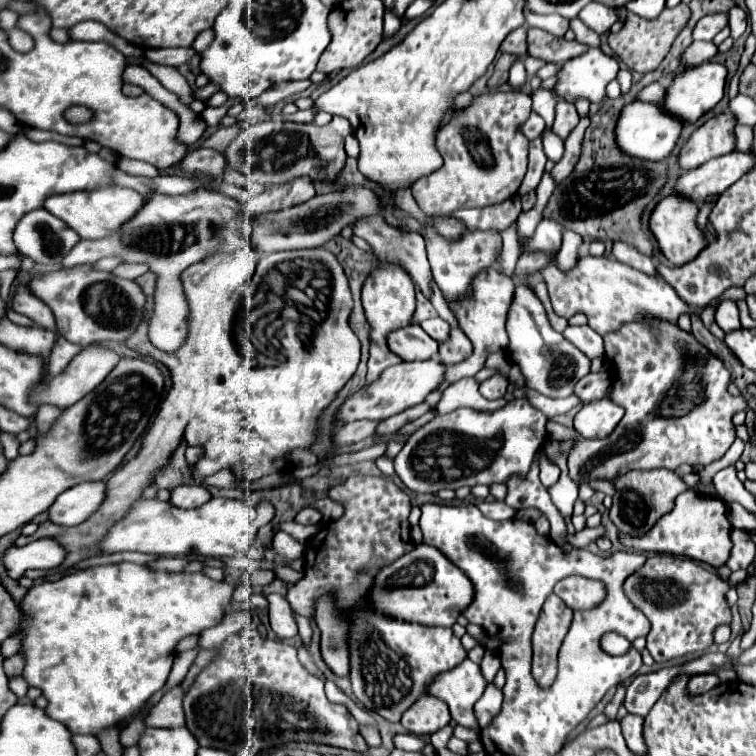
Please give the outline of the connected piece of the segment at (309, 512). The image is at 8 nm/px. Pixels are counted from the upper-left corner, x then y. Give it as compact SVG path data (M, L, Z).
M302 509L296 517L294 517L296 523L302 523L302 525L308 525L308 523L320 523L322 521L322 515L316 511L316 509Z

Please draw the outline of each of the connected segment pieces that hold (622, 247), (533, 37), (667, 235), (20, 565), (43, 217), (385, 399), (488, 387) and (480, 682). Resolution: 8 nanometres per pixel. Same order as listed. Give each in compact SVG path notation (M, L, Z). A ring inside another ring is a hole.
M616 241L614 247L612 247L612 255L620 261L620 263L626 263L642 273L648 273L648 275L656 275L656 267L654 267L654 261L640 253L634 245L628 245L628 243L622 243L622 241Z
M534 27L528 29L528 55L542 59L544 63L562 65L564 61L582 55L584 51L588 51L588 47L578 41L568 41Z
M672 193L670 197L662 199L656 205L656 209L654 209L652 217L650 217L650 231L654 233L654 237L656 237L658 245L660 245L660 251L668 257L670 263L674 263L678 267L690 263L692 259L696 259L698 253L708 245L706 235L698 227L698 221L696 221L698 211L700 211L700 205L696 201L686 199L686 197L678 195L678 193L676 195Z
M42 537L26 547L10 547L4 555L8 577L18 581L28 569L56 569L62 565L66 549L52 537Z
M46 209L26 213L14 229L14 245L18 253L42 265L60 265L64 255L78 241L80 237Z
M426 359L426 361L402 361L400 365L388 367L378 383L366 385L360 393L352 395L342 407L338 417L342 423L352 423L358 419L388 419L408 407L414 407L422 403L438 385L444 381L444 371L446 367L436 361L436 359Z
M494 375L494 377L486 379L486 381L482 381L480 391L482 391L482 395L484 395L486 399L500 399L500 397L506 395L506 387L508 387L506 377Z
M464 659L450 671L438 673L428 685L428 695L438 697L448 705L452 721L468 729L478 729L472 707L482 697L484 689L486 681L480 675L480 665Z

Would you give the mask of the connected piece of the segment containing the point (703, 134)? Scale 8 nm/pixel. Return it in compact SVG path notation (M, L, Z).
M718 113L716 117L708 119L702 127L698 127L692 133L688 143L682 147L682 151L680 151L680 165L684 169L696 169L696 167L704 165L706 161L710 161L714 157L722 157L722 155L734 151L736 149L736 133L734 133L736 125L738 125L738 119L736 119L734 113Z

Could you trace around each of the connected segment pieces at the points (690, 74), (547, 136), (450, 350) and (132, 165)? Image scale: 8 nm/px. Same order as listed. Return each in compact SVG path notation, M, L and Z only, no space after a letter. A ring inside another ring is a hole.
M704 63L702 67L678 73L662 105L666 111L686 119L686 123L694 123L722 101L726 75L728 71L720 63Z
M546 129L542 133L542 145L544 145L544 153L550 161L558 163L564 155L564 141L552 131L552 129Z
M450 329L450 335L446 341L440 343L440 361L448 367L454 365L458 361L464 361L472 351L472 343L470 339L466 339L466 335L462 335L460 329Z
M120 157L116 167L128 175L142 175L142 177L158 177L160 175L160 171L154 165L144 163L144 161L136 161L136 159L126 159L126 157Z

